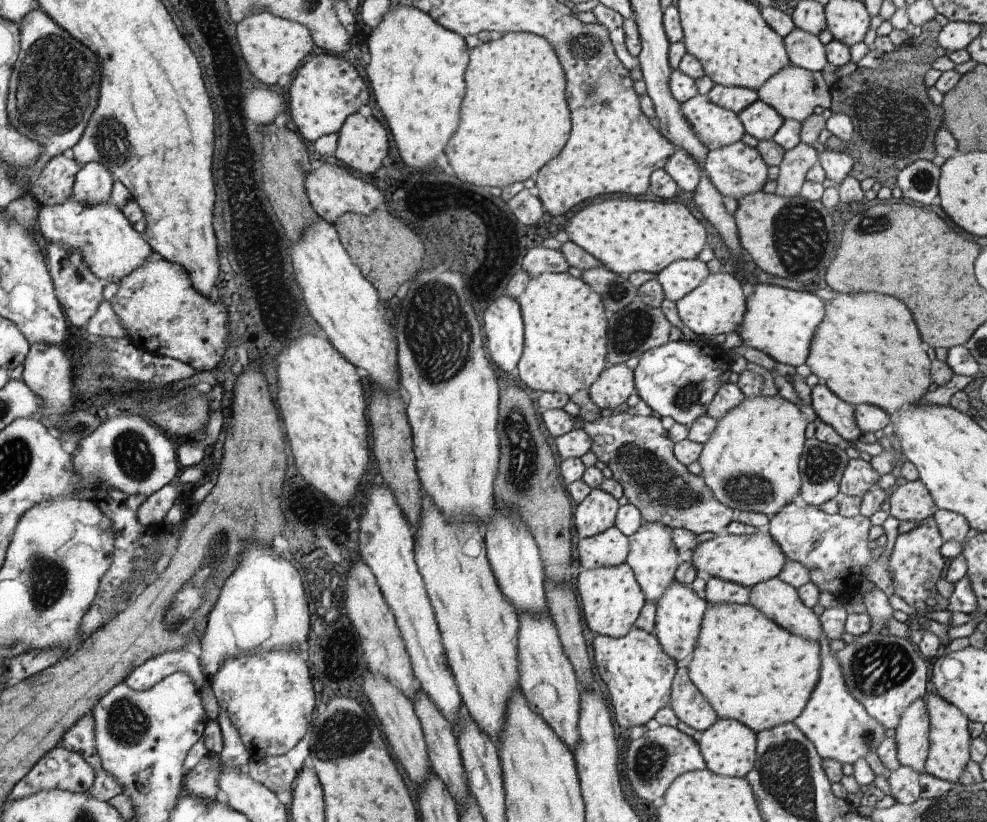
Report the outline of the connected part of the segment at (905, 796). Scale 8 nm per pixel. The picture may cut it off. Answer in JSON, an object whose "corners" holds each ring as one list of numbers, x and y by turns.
{"corners":[[900,765,888,776,888,786,890,786,890,796,896,803,909,805,920,799,921,784,920,773,906,765]]}

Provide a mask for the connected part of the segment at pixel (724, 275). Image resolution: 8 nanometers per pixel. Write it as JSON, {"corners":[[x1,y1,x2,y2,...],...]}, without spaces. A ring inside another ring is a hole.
{"corners":[[727,269,709,274,699,287,694,288,675,303,682,324,702,338,714,338,717,334,737,332,743,321,746,299,740,282]]}

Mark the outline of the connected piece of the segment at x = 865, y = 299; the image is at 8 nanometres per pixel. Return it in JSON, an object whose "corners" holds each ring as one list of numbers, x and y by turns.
{"corners":[[860,292,852,296,838,293,836,298,826,301,826,312,823,321,816,327,805,364,822,384,848,404,854,407,873,404,894,417,902,407,921,402,928,392,928,386,933,382,930,376,930,358,922,350,922,340,918,338,920,334,914,318,900,300,874,292]]}

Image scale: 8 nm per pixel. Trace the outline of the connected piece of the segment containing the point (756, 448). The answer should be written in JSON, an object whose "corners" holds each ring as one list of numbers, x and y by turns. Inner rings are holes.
{"corners":[[781,396,745,397,742,403,717,420,717,427,702,445,702,452,697,460,702,467,701,477,716,500,732,510,757,512,772,517,800,494,799,460,811,427,798,407]]}

